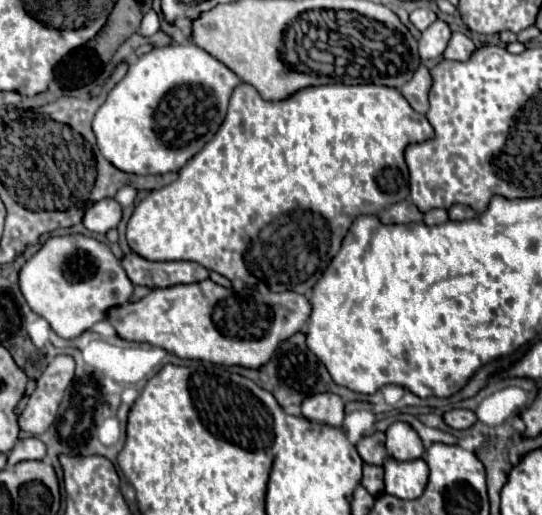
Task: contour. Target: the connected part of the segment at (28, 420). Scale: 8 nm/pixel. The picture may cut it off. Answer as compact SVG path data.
M57 355L37 379L37 389L31 393L29 403L17 417L23 431L41 435L55 421L57 407L63 399L67 385L75 375L75 361L71 355Z

